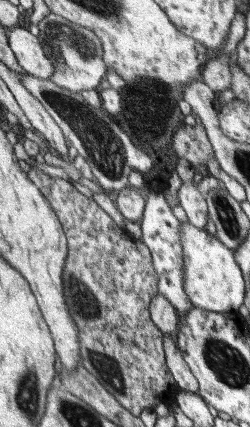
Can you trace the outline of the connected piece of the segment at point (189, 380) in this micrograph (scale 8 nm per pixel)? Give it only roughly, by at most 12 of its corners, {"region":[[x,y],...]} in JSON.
{"region":[[165,333],[166,365],[180,390],[198,392],[198,383],[176,338]]}

